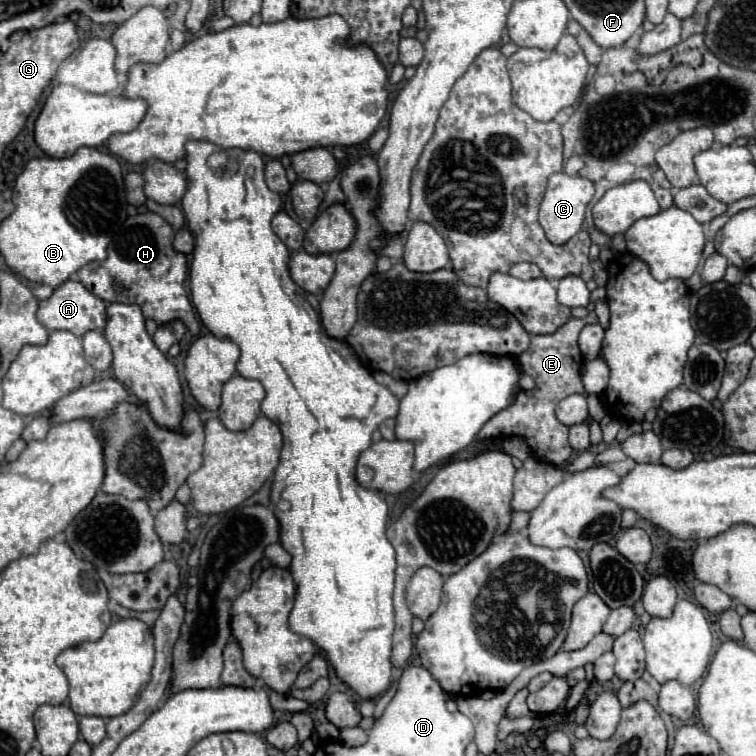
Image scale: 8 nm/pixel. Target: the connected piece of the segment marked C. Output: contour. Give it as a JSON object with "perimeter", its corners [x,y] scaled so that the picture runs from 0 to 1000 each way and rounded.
{"perimeter":[[[738,228],[725,235],[725,249],[714,267],[714,296],[722,307],[722,315],[730,323],[735,323],[735,325],[749,323],[759,310],[767,307],[772,283],[775,283],[775,272],[780,270],[783,259],[786,259],[786,243],[770,233],[751,233],[746,228]]]}

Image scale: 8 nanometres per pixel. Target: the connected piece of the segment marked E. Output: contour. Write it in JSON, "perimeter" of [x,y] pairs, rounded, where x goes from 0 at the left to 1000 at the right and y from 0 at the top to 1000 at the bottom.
{"perimeter":[[[780,413],[775,421],[754,421],[754,426],[749,426],[749,431],[743,431],[733,442],[704,444],[701,460],[685,471],[685,479],[690,492],[706,500],[709,513],[688,516],[683,521],[683,529],[672,540],[661,542],[653,553],[648,553],[648,558],[643,558],[643,563],[638,563],[632,579],[688,577],[701,590],[706,606],[733,616],[749,614],[757,603],[757,590],[751,585],[751,566],[743,563],[743,558],[738,558],[733,540],[743,526],[754,524],[757,519],[767,519],[767,521],[772,519],[772,511],[767,503],[767,487],[772,474],[765,460],[765,442],[772,431],[788,429],[788,426],[791,426],[788,413]]]}

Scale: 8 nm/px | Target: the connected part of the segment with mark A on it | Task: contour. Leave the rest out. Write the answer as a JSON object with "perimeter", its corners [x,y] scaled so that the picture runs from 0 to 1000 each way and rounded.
{"perimeter":[[[90,370],[82,378],[71,384],[71,389],[63,394],[63,399],[53,399],[50,407],[50,423],[63,437],[90,437],[101,444],[111,444],[119,437],[138,437],[143,418],[140,418],[140,399],[130,392],[124,392],[119,384],[114,384],[106,373]]]}

